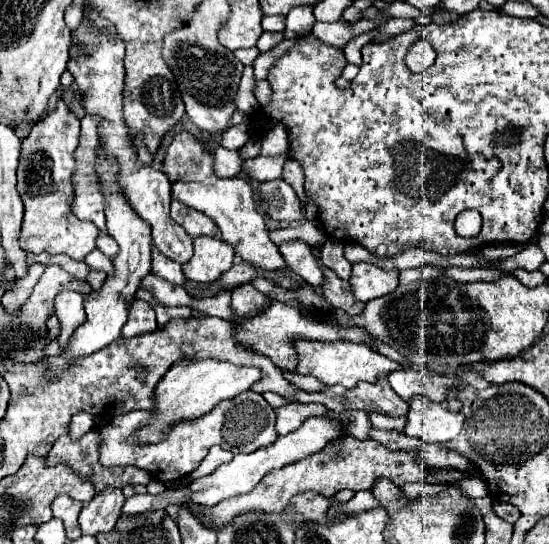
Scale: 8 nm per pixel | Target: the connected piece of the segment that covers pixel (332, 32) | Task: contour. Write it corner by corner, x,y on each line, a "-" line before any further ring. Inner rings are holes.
360,19
350,26
343,21
334,23
316,22
314,29
312,29
312,35
316,39
320,39
322,43
343,49
356,35
368,33
374,27
376,27
376,21
370,21
370,19

